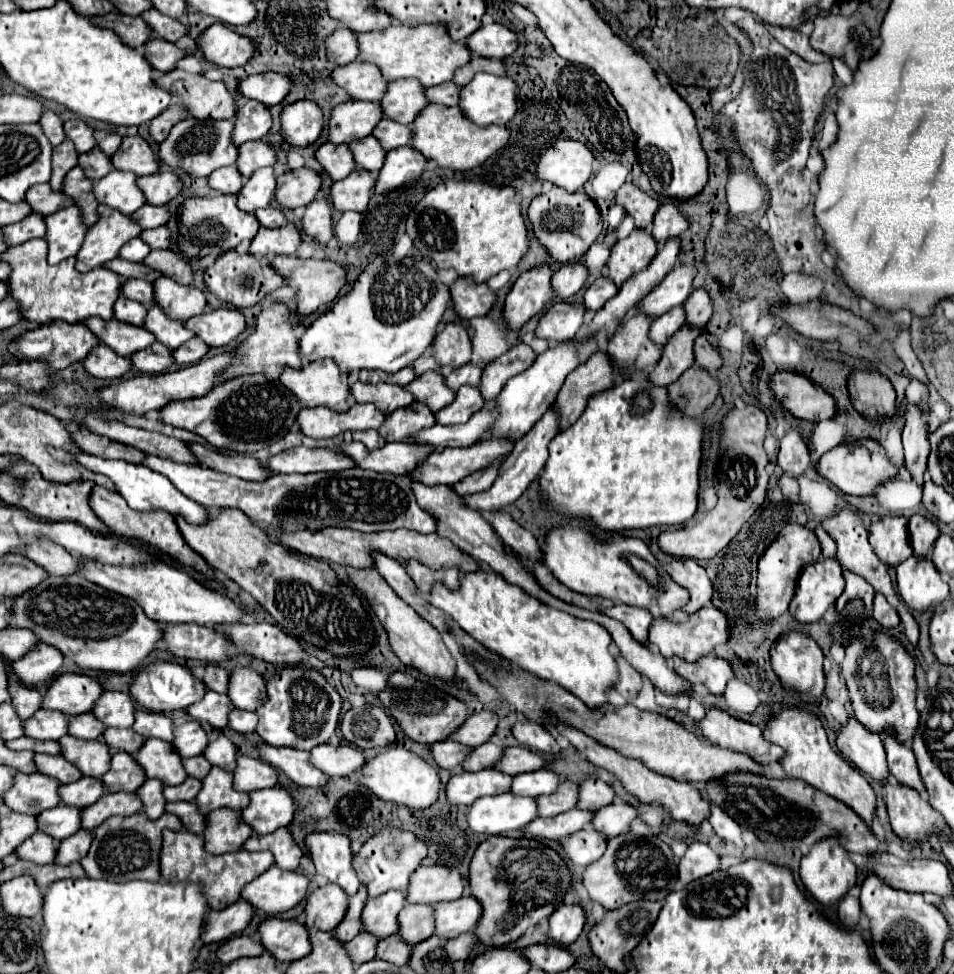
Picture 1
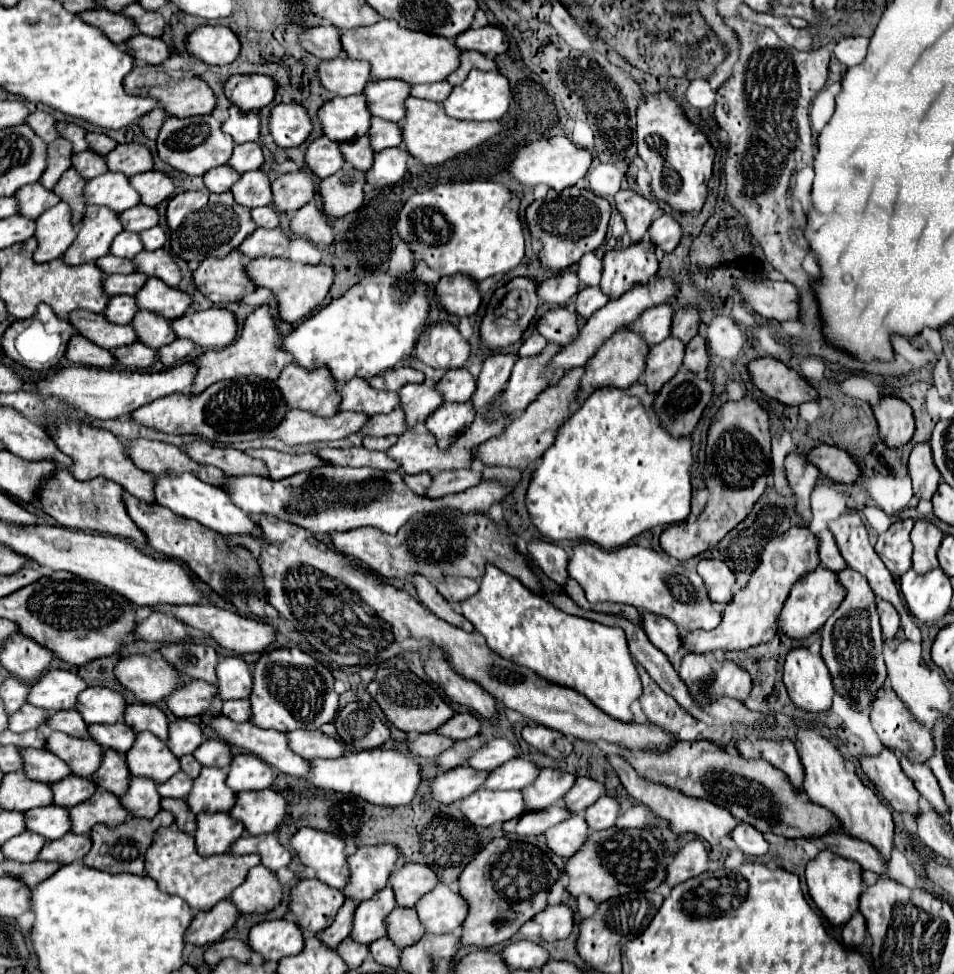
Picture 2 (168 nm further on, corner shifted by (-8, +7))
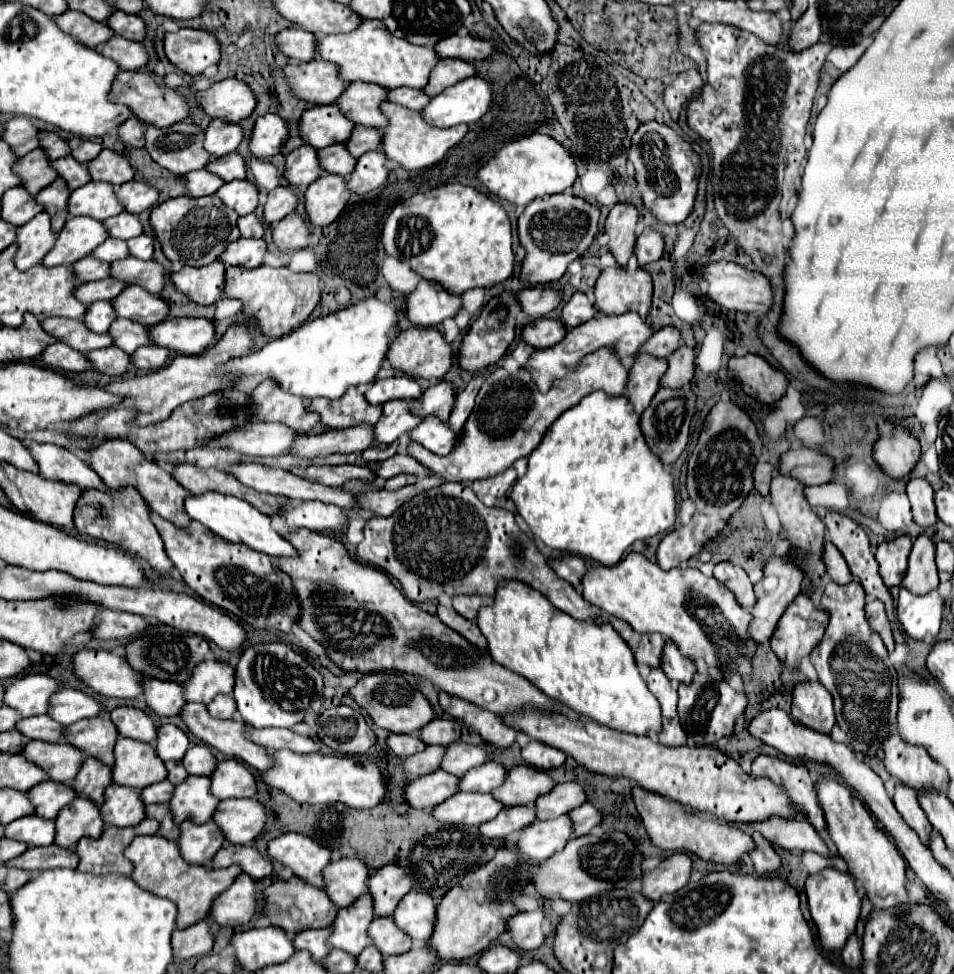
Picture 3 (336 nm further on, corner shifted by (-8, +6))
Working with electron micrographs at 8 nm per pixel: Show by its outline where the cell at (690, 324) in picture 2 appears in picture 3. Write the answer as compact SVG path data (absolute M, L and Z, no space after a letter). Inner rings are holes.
M668 326L668 328L662 328L662 330L652 334L652 340L648 340L648 344L644 344L642 354L652 354L656 358L666 358L678 346L680 346L680 332L676 332L676 328Z

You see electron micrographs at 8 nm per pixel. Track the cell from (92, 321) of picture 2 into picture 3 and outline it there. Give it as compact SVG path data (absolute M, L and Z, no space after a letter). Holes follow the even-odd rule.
M44 318L42 328L54 336L56 340L70 344L70 348L76 348L78 352L90 352L98 348L106 348L112 344L110 334L96 334L88 330L80 320L70 320L70 318Z

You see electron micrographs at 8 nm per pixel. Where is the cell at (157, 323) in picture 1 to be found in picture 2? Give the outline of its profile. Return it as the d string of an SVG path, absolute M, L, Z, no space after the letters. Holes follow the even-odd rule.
M138 311L132 319L132 325L140 337L142 343L148 343L154 349L160 349L172 341L178 339L178 335L172 331L172 321L156 315L154 311Z

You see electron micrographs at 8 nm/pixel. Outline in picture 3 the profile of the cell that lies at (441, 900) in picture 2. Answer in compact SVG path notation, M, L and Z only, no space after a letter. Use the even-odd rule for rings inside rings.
M408 892L396 906L394 924L414 942L424 942L436 924L436 904L426 892Z

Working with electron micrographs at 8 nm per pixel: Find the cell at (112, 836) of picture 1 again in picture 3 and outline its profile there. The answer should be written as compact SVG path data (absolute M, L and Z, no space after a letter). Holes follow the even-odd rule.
M142 820L138 826L130 828L116 828L116 826L106 826L102 836L98 840L94 838L84 838L76 846L76 854L80 858L78 862L78 872L86 874L122 874L130 876L132 872L132 862L124 858L124 848L140 834L156 834L158 832L158 822L156 820Z

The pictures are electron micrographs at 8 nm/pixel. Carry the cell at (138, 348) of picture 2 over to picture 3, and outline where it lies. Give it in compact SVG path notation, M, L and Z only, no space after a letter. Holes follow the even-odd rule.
M116 346L92 350L86 356L88 356L88 360L92 360L94 370L98 370L102 374L108 374L108 376L124 374L130 368L130 356Z

